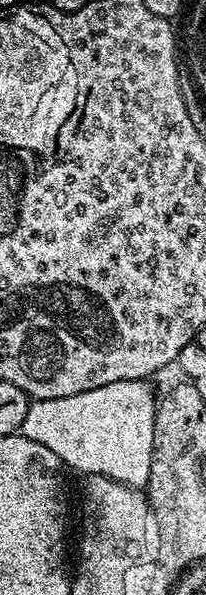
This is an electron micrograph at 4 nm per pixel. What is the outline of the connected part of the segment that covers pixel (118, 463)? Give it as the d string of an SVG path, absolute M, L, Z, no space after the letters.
M141 379L112 381L112 385L100 385L100 389L88 389L88 393L76 393L72 397L35 399L28 413L24 413L20 434L28 437L28 441L44 445L44 449L52 449L52 453L56 453L56 457L67 468L82 471L83 476L103 475L131 488L145 485L150 480L156 406L156 395L150 392L150 385Z

